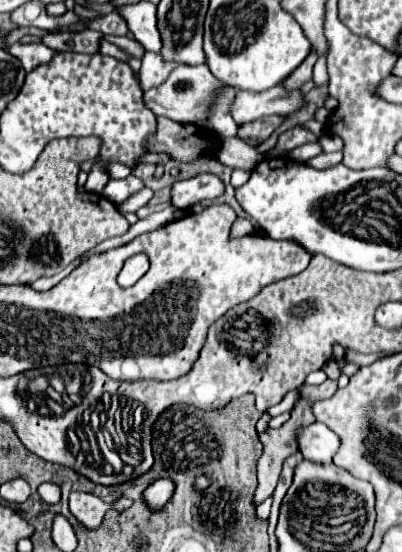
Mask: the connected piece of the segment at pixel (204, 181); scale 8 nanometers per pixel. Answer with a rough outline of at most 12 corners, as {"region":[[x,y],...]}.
{"region":[[213,173],[174,183],[171,204],[187,209],[223,195]]}

